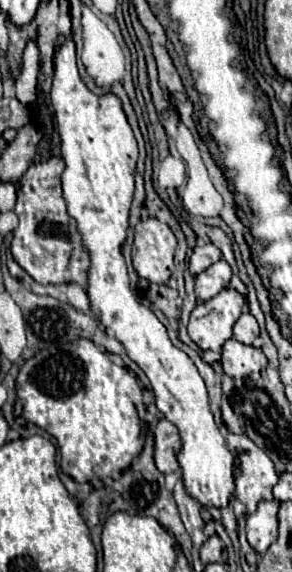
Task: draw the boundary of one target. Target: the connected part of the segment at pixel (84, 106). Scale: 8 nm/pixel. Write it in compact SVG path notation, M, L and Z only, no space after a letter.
M69 41L59 49L55 55L55 77L53 77L53 89L51 89L51 101L55 107L57 117L57 129L61 135L61 157L65 161L65 171L61 175L63 183L63 199L67 205L69 217L77 221L77 231L81 233L81 243L87 249L91 257L91 265L87 271L87 295L91 309L97 313L97 319L107 329L111 337L115 337L125 349L127 355L145 371L145 375L151 381L153 393L157 397L157 409L179 427L183 449L179 453L179 465L183 469L183 481L191 497L195 497L201 505L227 505L233 499L235 483L233 483L233 453L227 449L227 443L217 429L213 415L209 411L209 399L205 391L205 383L201 375L197 373L197 367L193 361L177 347L173 347L163 323L155 317L155 313L140 303L140 298L135 289L129 283L127 265L123 257L123 243L127 239L129 229L129 207L135 190L135 163L137 163L137 141L133 137L133 131L127 123L127 117L123 113L123 107L119 105L119 99L113 93L107 93L103 97L91 93L85 83L81 81L77 59L75 59L75 43Z

